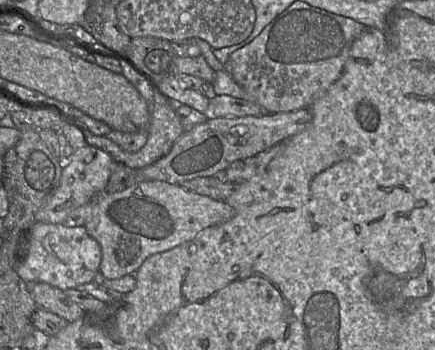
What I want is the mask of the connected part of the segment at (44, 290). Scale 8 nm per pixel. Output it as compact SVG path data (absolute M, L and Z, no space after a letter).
M44 282L29 285L37 308L43 308L73 322L87 316L87 312L72 301L63 290Z

